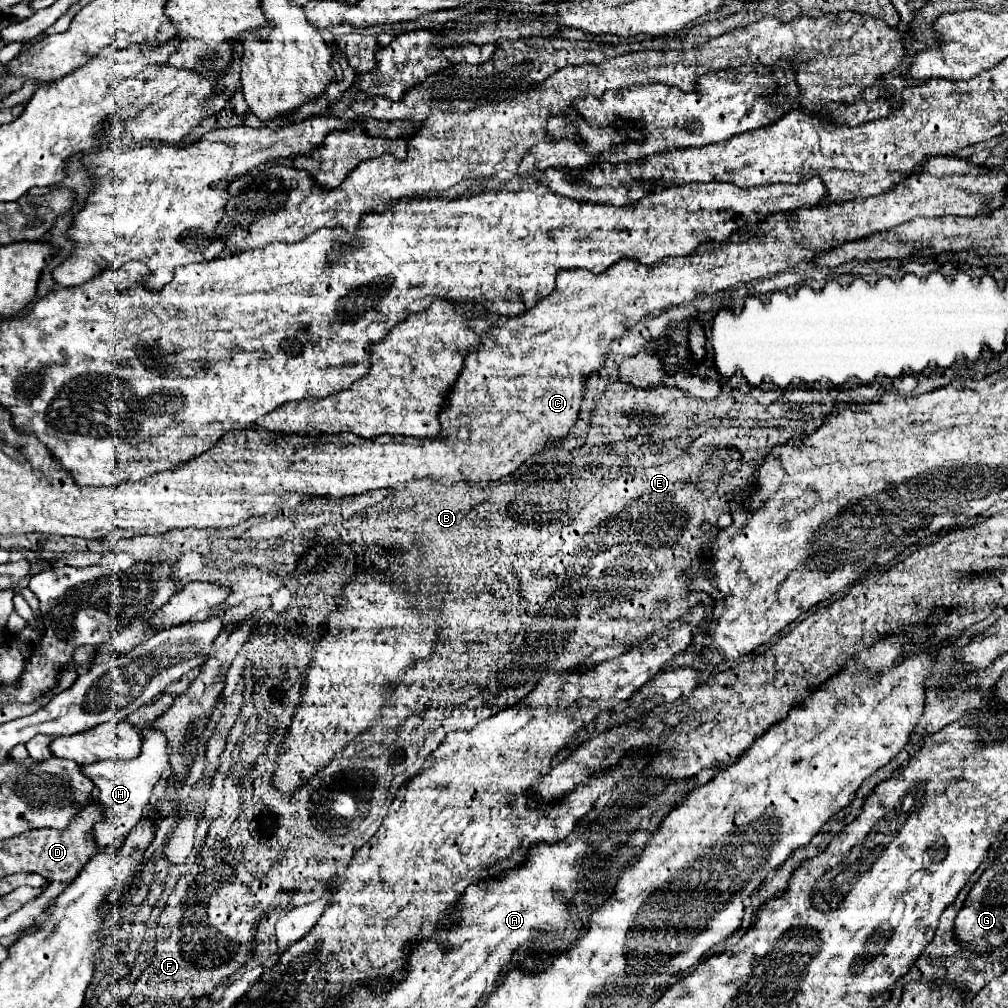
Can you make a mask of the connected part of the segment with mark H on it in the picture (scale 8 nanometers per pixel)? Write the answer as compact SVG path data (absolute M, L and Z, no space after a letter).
M146 724L142 726L142 736L144 736L144 744L142 744L142 754L138 758L104 760L92 766L82 766L84 774L88 774L88 778L92 778L94 786L98 788L98 804L104 816L104 820L92 826L96 854L106 854L110 848L120 848L124 844L126 834L132 830L132 826L136 826L140 814L144 814L144 806L148 806L152 798L152 786L162 778L162 772L170 766L168 758L172 754L172 748L164 732Z

